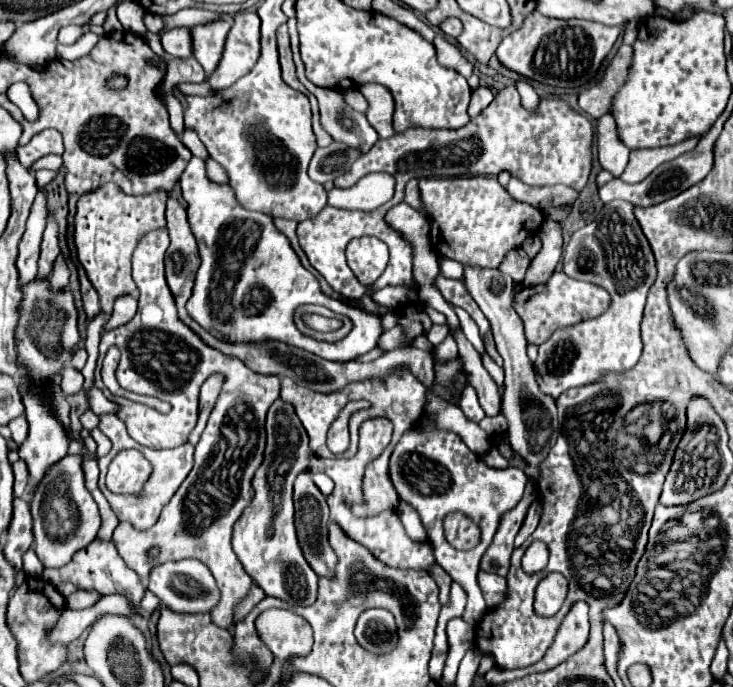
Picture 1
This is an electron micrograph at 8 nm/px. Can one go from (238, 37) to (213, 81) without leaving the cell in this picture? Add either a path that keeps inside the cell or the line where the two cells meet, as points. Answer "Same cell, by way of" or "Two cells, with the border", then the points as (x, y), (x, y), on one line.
Same cell, by way of (231, 44), (218, 75)

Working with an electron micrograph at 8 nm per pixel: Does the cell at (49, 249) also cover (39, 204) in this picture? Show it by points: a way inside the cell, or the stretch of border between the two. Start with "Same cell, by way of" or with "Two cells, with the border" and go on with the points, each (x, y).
Two cells, with the border (36, 279), (38, 272), (38, 259), (40, 256), (40, 245), (46, 228), (47, 218)

